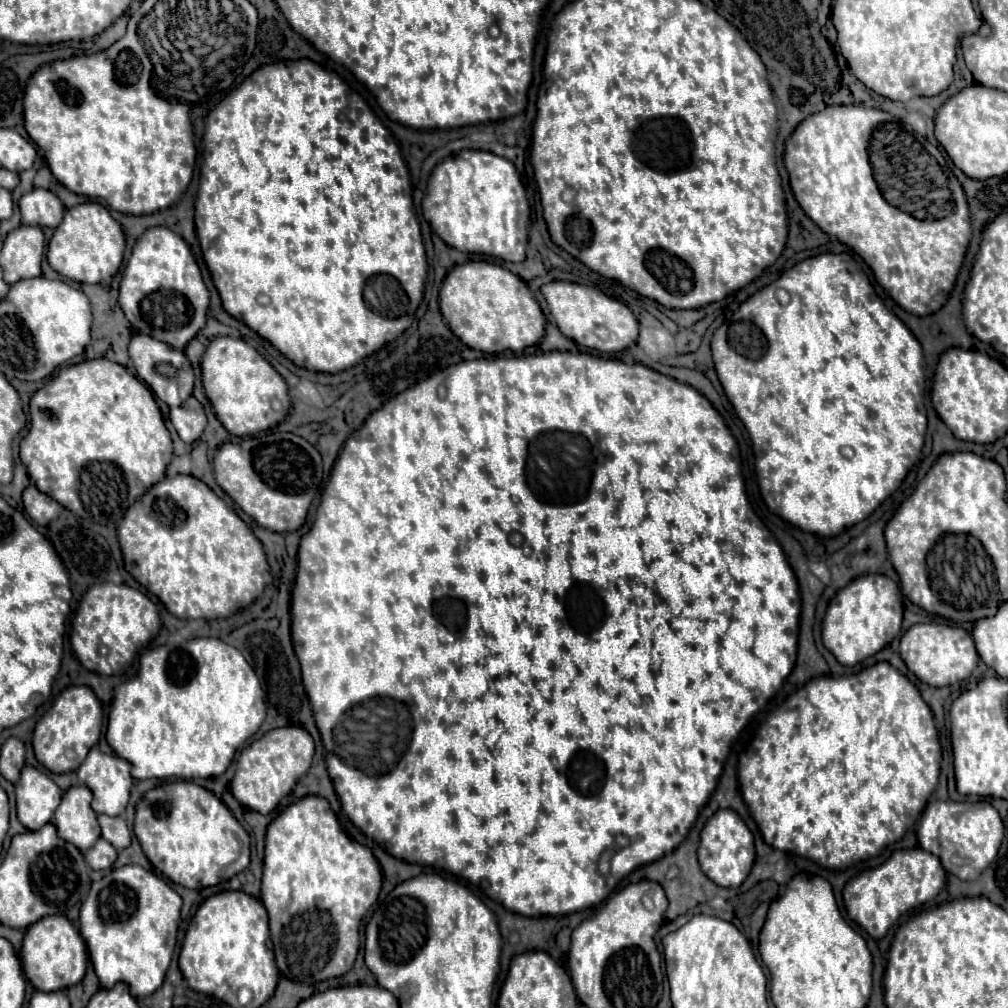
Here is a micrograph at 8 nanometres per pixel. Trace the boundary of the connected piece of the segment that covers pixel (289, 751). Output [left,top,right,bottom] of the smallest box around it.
[231,726,315,814]

